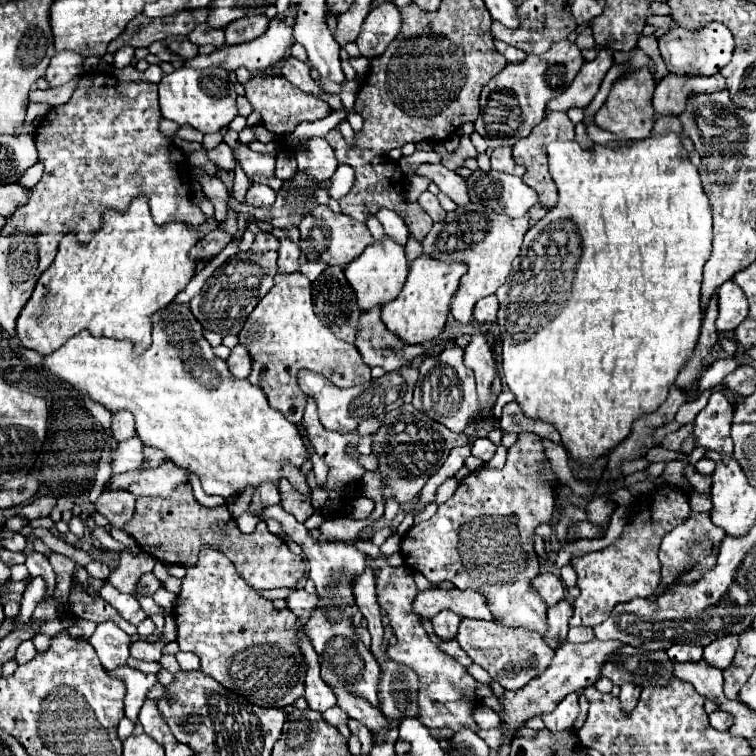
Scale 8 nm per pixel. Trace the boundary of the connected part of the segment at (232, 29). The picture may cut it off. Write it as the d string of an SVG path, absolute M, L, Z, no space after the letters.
M264 14L262 16L250 16L250 18L234 20L232 24L228 24L224 28L224 32L226 32L226 44L250 42L250 40L262 36L266 32L268 24L270 24L270 20Z

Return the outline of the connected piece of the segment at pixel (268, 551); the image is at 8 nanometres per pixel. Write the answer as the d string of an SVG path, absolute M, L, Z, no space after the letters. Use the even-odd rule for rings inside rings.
M189 484L180 485L167 498L160 496L138 498L136 506L138 508L124 530L142 546L144 552L158 558L164 564L194 566L198 562L198 552L202 550L202 546L210 546L226 554L234 562L238 574L252 588L294 590L298 588L298 582L306 572L302 556L292 554L280 536L270 534L266 522L260 520L252 534L242 534L228 508L200 506Z

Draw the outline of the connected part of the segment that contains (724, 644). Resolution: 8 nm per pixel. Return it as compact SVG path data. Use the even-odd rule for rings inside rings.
M726 634L726 638L716 638L710 646L704 648L704 660L708 664L724 670L730 666L736 648L738 648L738 636Z

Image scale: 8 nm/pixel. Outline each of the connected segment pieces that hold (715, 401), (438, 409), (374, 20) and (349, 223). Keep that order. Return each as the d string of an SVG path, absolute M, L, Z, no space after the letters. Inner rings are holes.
M712 392L706 408L696 416L694 436L698 438L698 446L716 448L726 462L733 455L733 441L730 438L734 406L726 400L722 392Z
M456 344L446 346L442 352L438 352L434 358L426 358L420 368L420 376L414 388L414 400L412 406L426 416L434 418L436 422L442 422L446 428L454 432L464 432L468 426L468 418L478 412L478 394L476 394L476 382L474 372L464 366L464 350Z
M392 2L380 4L366 16L360 36L356 40L364 58L374 58L386 50L402 26L400 10Z
M316 206L310 214L306 214L302 218L298 228L300 228L298 248L300 248L302 256L308 262L324 262L328 266L350 264L354 258L358 258L362 254L362 250L366 246L370 246L370 242L374 242L368 226L364 222L356 222L346 214L334 214L328 206Z

